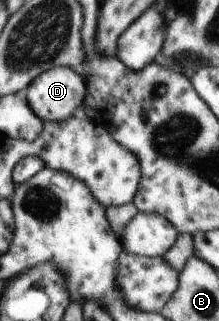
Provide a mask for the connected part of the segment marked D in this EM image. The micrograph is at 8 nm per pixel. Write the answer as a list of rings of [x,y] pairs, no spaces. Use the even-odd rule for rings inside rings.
[[[64,66],[51,67],[38,75],[25,92],[30,109],[47,122],[66,121],[80,114],[87,95],[85,78]]]

